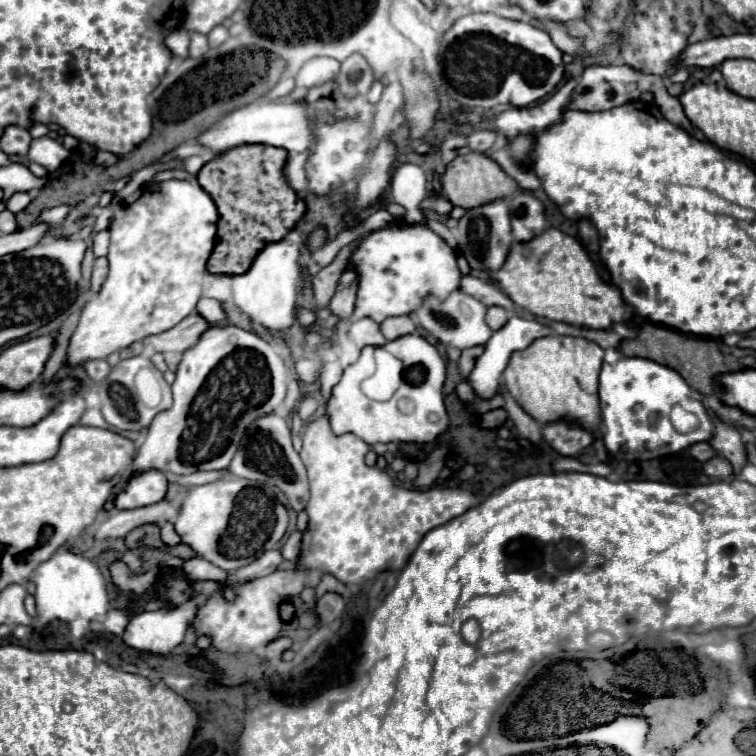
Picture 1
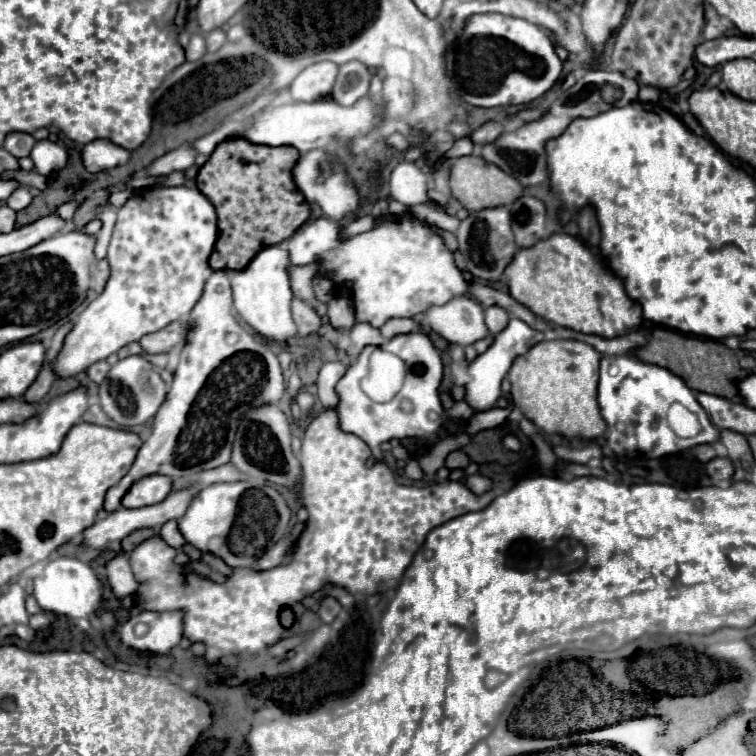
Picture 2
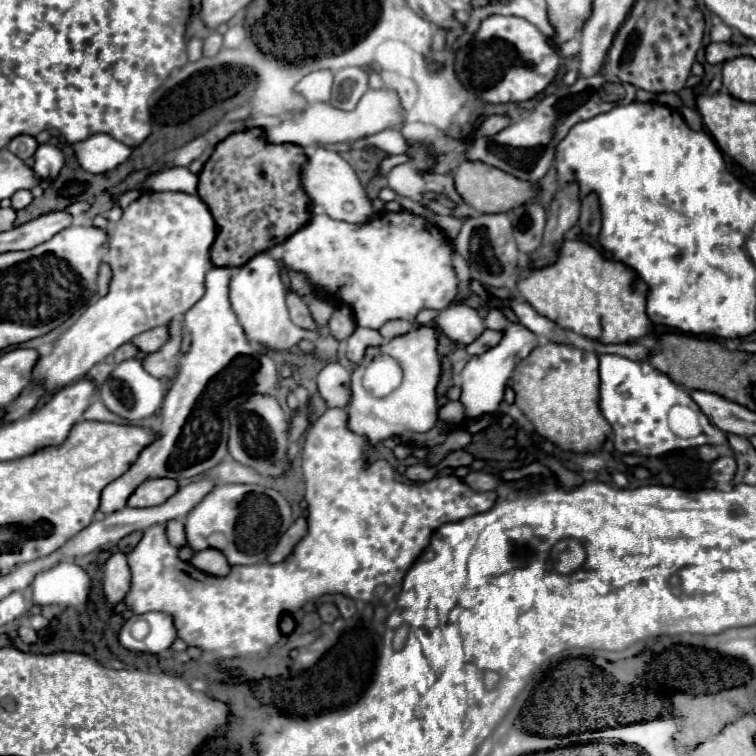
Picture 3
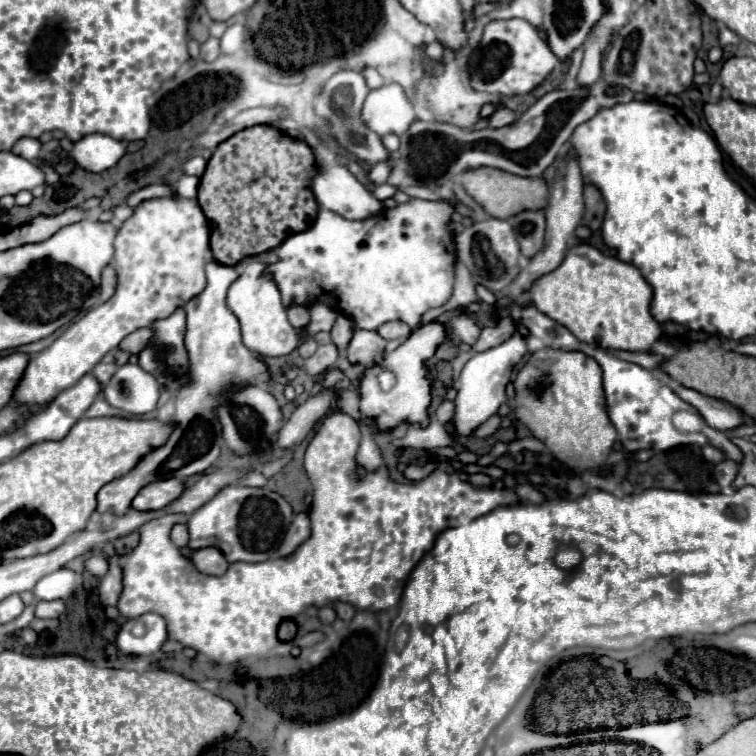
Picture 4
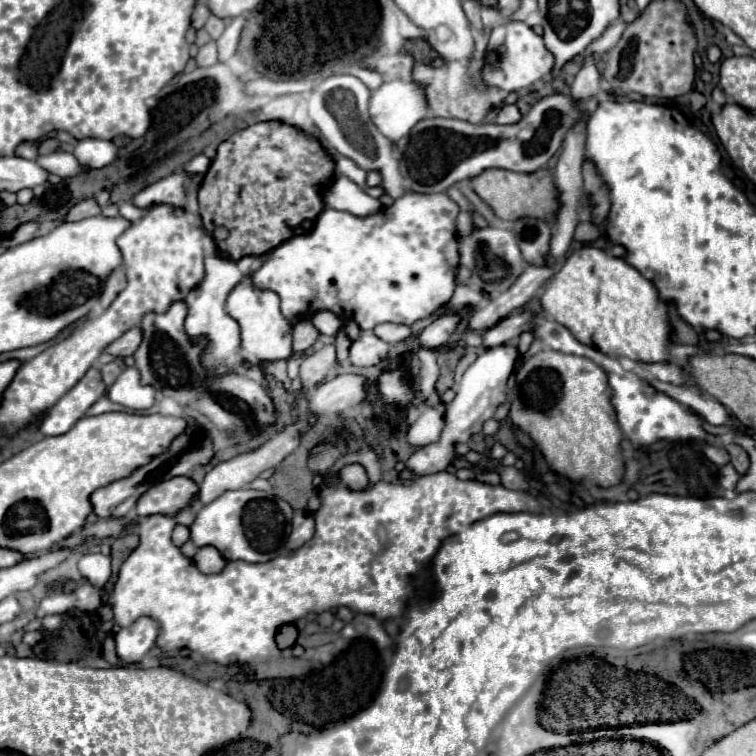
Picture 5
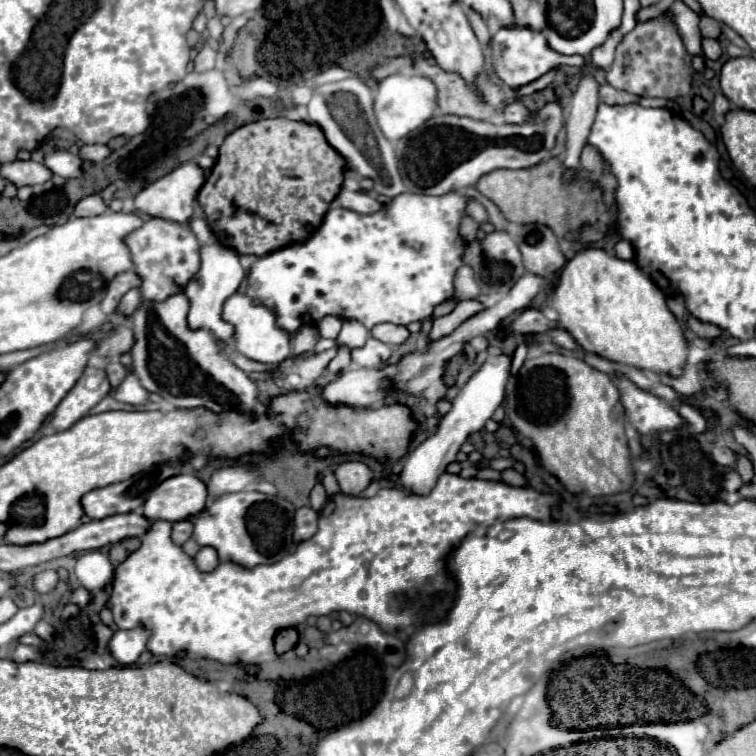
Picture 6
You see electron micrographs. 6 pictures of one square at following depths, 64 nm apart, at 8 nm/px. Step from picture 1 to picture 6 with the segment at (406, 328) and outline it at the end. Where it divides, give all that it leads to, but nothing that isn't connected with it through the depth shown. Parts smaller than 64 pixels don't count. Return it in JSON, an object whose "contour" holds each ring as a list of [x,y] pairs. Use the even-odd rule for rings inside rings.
{"contour":[[[376,324],[370,330],[370,334],[374,338],[378,338],[380,342],[386,342],[386,344],[392,344],[392,346],[406,342],[406,338],[410,336],[410,332],[404,326],[396,326],[396,324]]]}

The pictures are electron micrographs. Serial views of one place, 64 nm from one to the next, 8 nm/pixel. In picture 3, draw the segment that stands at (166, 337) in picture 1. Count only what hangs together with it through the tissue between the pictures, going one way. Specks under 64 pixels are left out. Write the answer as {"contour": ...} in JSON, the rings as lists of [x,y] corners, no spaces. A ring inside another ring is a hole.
{"contour":[[[156,326],[152,330],[146,330],[146,332],[138,334],[138,336],[134,336],[130,342],[138,350],[142,350],[144,354],[150,354],[150,352],[158,350],[166,342],[166,338],[168,338],[168,328],[166,326]]]}

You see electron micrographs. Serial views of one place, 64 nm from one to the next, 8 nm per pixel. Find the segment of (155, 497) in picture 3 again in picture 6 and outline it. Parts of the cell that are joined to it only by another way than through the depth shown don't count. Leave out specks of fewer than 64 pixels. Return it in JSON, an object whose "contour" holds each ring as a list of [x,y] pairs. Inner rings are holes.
{"contour":[[[176,474],[154,488],[144,504],[144,516],[150,520],[178,522],[198,516],[206,508],[208,488],[194,474]]]}

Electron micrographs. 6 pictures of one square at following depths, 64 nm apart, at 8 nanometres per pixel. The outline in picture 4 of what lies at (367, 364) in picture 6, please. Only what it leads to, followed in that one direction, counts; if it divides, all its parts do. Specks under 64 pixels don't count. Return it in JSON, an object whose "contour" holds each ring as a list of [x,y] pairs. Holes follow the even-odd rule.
{"contour":[[[354,330],[352,342],[348,346],[348,360],[352,364],[378,364],[386,352],[386,340],[378,332],[370,330]]]}

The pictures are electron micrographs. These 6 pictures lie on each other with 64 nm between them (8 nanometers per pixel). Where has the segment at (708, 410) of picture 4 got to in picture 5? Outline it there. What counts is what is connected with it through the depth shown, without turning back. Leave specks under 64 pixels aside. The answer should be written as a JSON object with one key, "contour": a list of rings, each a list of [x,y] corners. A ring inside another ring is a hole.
{"contour":[[[652,378],[652,380],[648,380],[648,382],[650,382],[650,386],[654,386],[656,390],[660,390],[660,392],[664,392],[666,396],[674,398],[676,402],[680,402],[680,404],[696,410],[706,422],[710,422],[710,424],[714,424],[714,426],[730,424],[730,414],[728,414],[728,410],[726,410],[720,402],[716,402],[716,400],[712,400],[712,398],[704,398],[704,396],[700,396],[698,392],[692,392],[692,390],[688,390],[688,388],[680,388],[680,386],[674,386],[674,384],[664,384],[664,382],[656,380],[656,378]]]}

